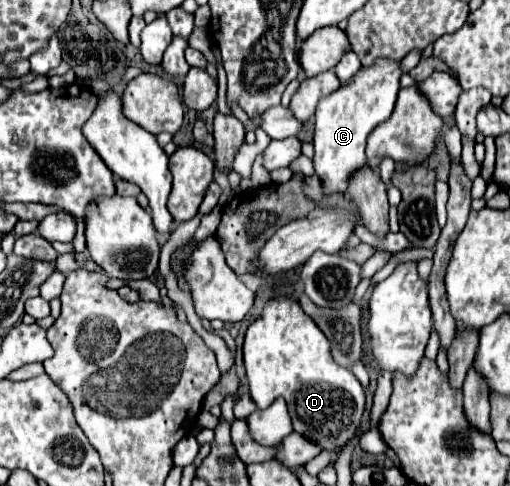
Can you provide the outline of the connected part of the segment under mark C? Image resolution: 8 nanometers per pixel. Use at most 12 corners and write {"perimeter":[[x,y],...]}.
{"perimeter":[[376,59],[316,107],[314,169],[346,193],[394,109],[402,67]]}

